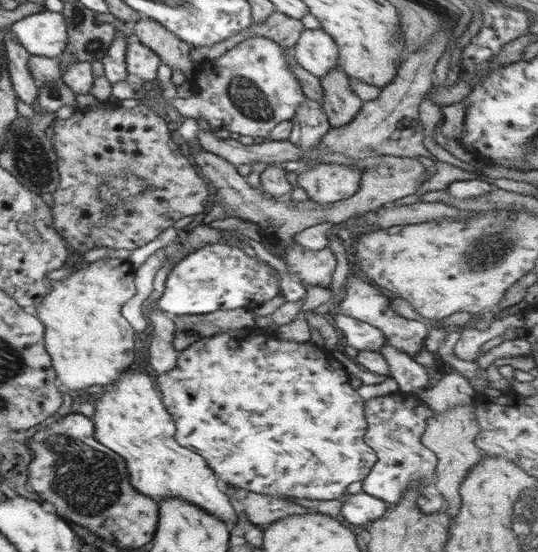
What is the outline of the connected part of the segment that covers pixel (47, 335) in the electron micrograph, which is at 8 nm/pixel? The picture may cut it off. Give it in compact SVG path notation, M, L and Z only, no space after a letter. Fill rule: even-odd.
M103 258L83 266L81 269L71 272L71 275L63 280L50 280L51 290L42 298L42 302L36 306L37 319L45 326L44 332L44 345L47 354L51 357L52 367L58 376L59 384L63 384L66 388L70 388L71 392L79 390L85 390L89 386L105 386L105 384L111 384L113 381L117 380L121 374L123 368L127 368L133 360L135 360L135 337L137 332L133 329L133 326L123 318L121 315L121 308L127 300L131 300L135 296L137 289L135 288L135 268L130 263L129 259L119 259L119 258Z

